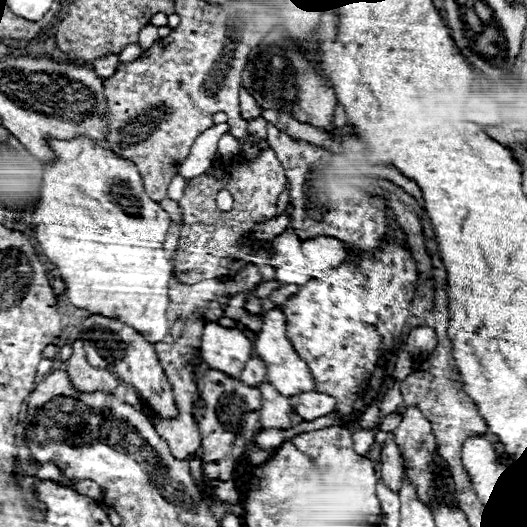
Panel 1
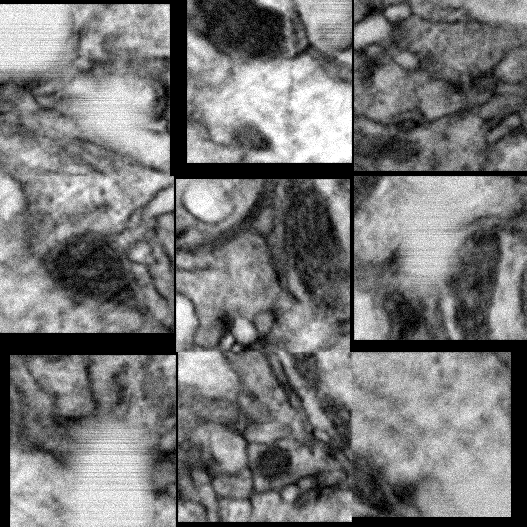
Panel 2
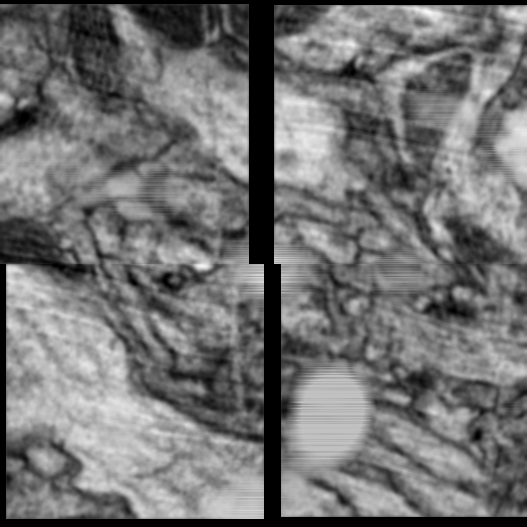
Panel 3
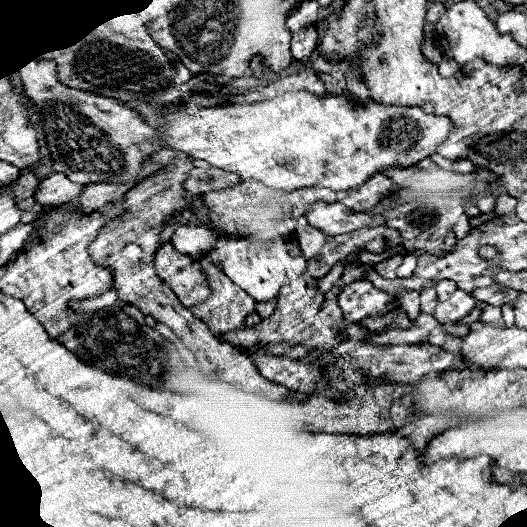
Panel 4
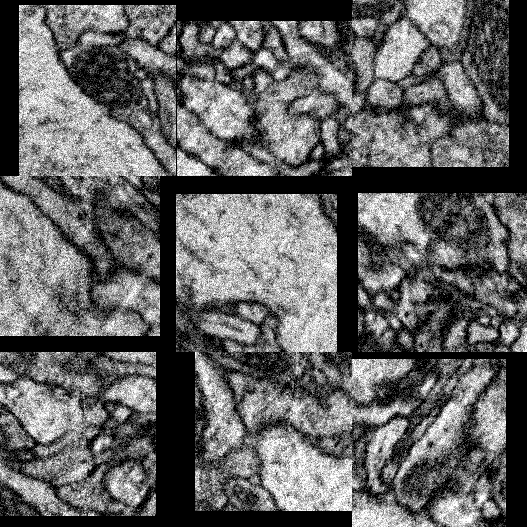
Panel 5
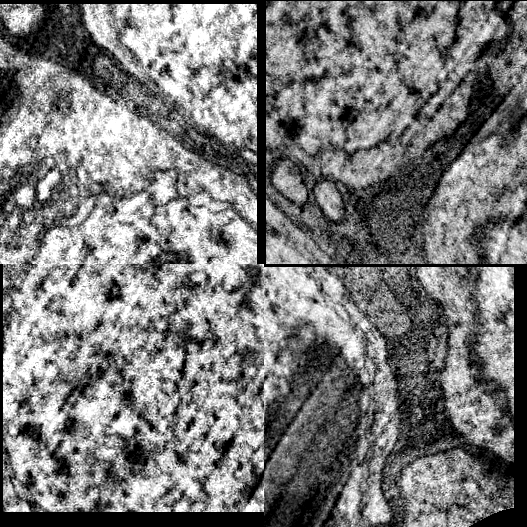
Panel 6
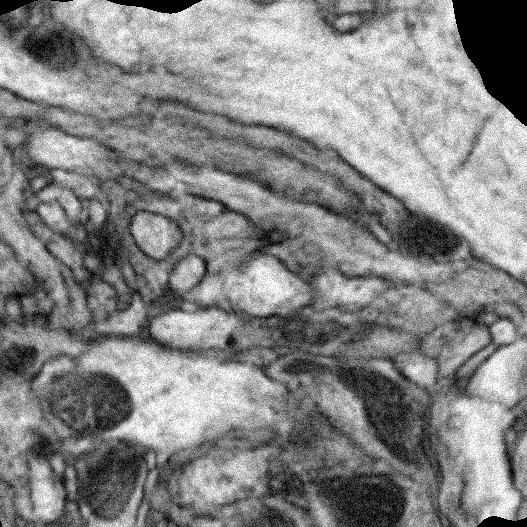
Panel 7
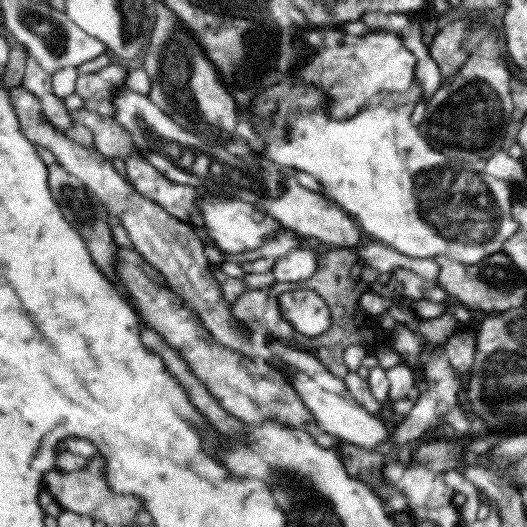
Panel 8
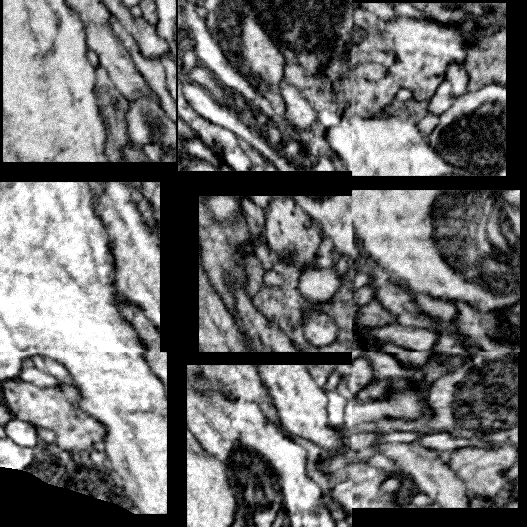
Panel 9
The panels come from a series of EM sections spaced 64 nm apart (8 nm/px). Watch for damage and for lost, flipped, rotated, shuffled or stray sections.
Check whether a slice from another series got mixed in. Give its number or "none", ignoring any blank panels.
6

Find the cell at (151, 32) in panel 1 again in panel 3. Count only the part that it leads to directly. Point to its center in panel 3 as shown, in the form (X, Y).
(2, 99)

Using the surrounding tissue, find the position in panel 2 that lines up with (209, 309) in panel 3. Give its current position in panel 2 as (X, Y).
(446, 149)

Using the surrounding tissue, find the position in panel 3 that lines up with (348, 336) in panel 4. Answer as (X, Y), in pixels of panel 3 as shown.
(253, 343)

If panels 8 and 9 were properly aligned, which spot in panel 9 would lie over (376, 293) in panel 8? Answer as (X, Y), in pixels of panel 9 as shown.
(362, 318)

